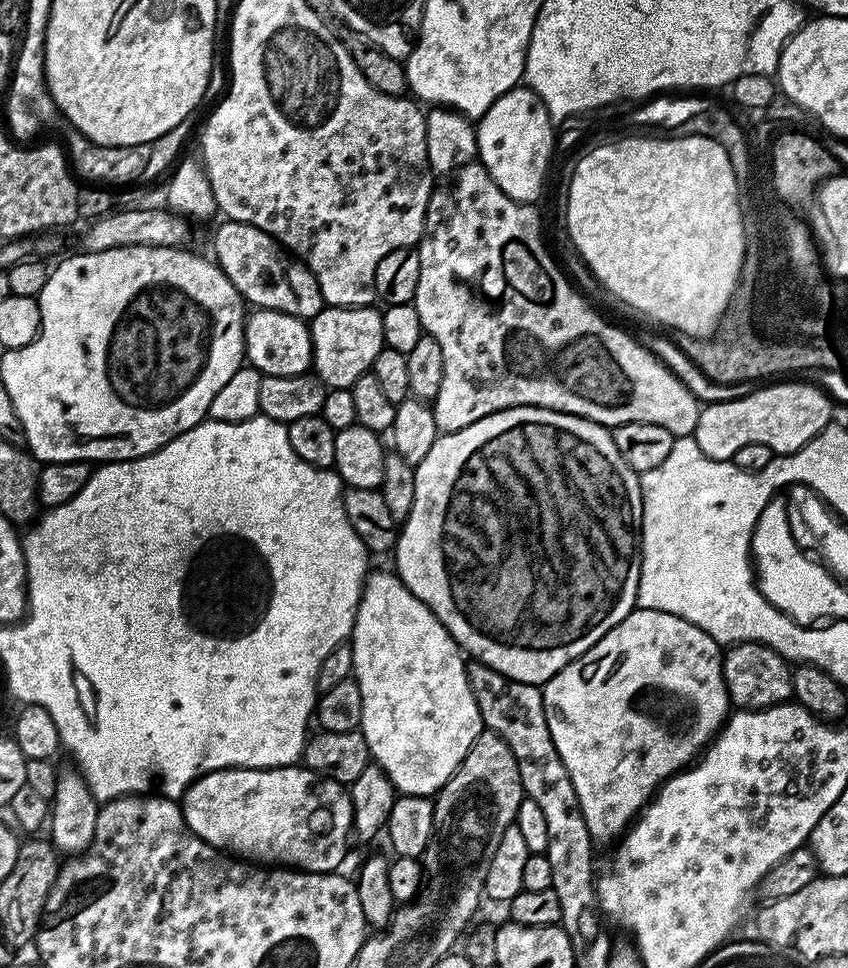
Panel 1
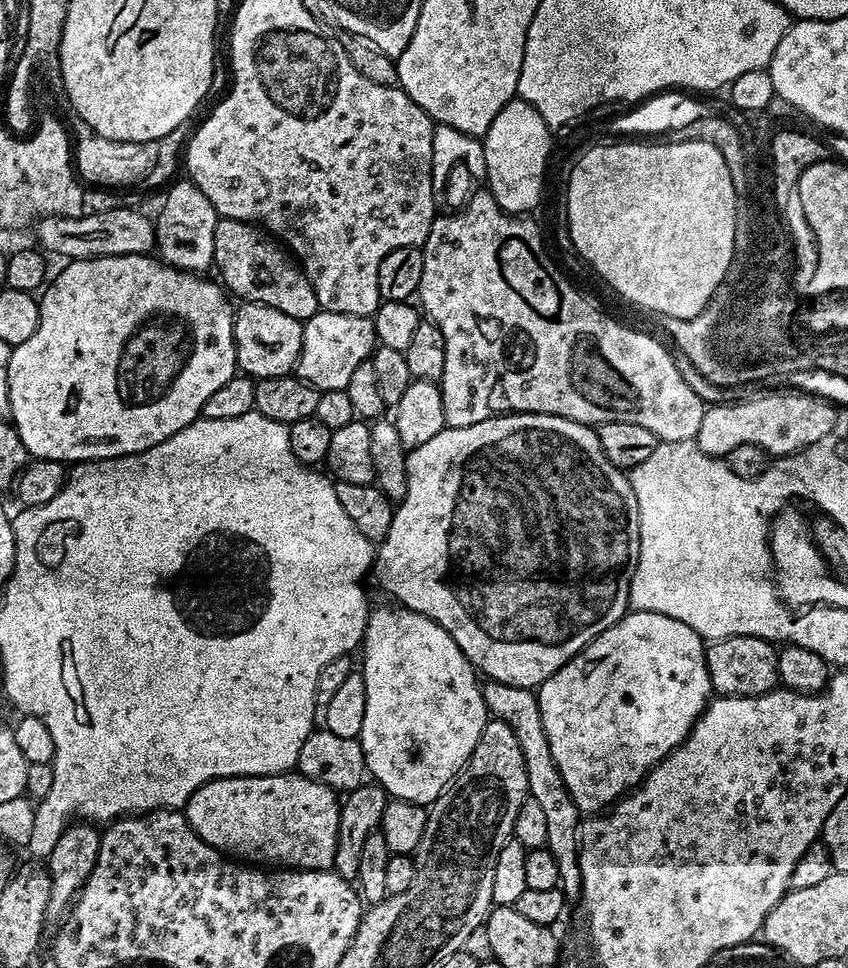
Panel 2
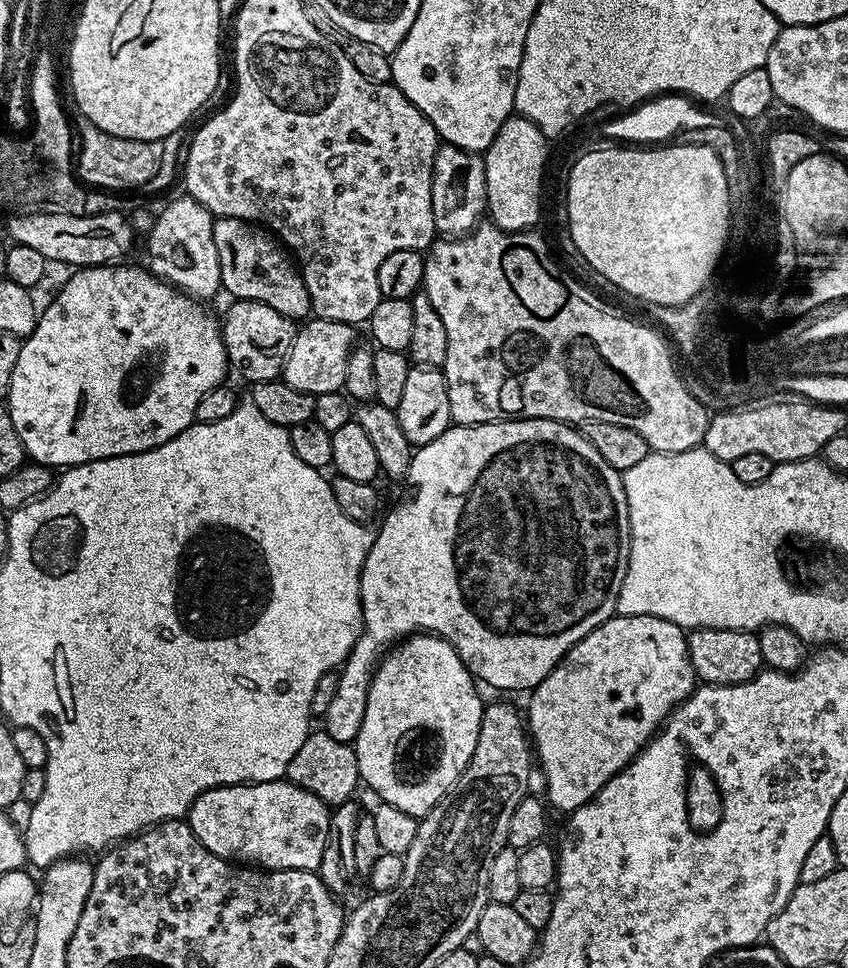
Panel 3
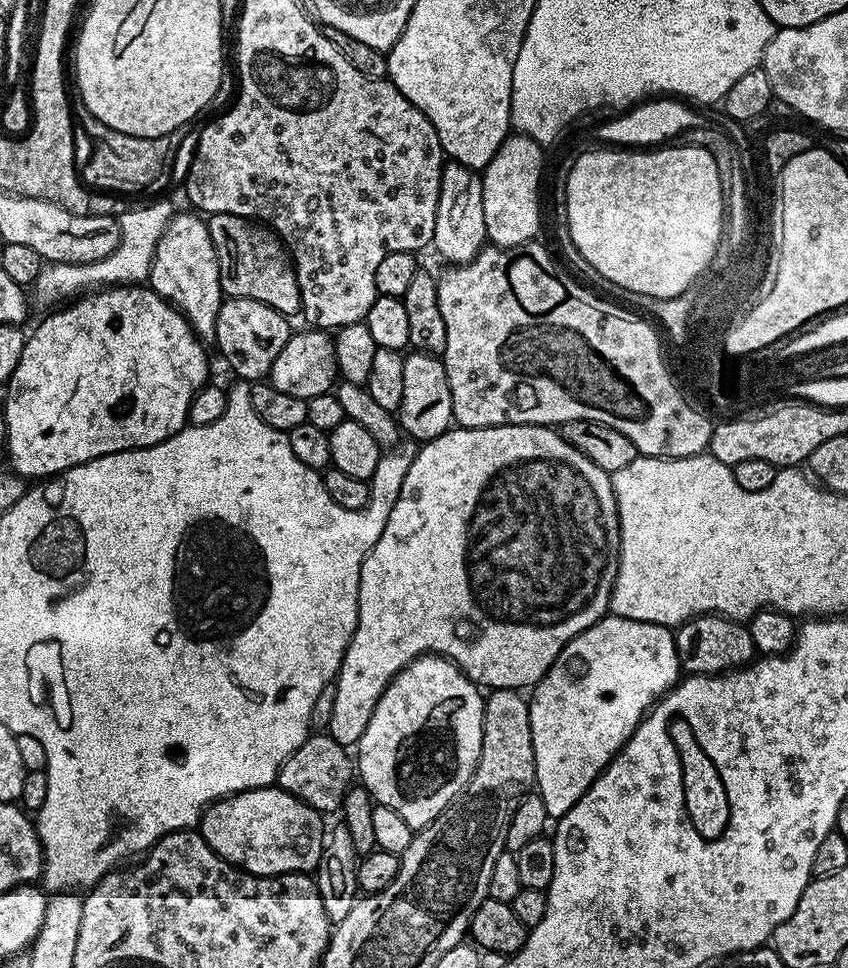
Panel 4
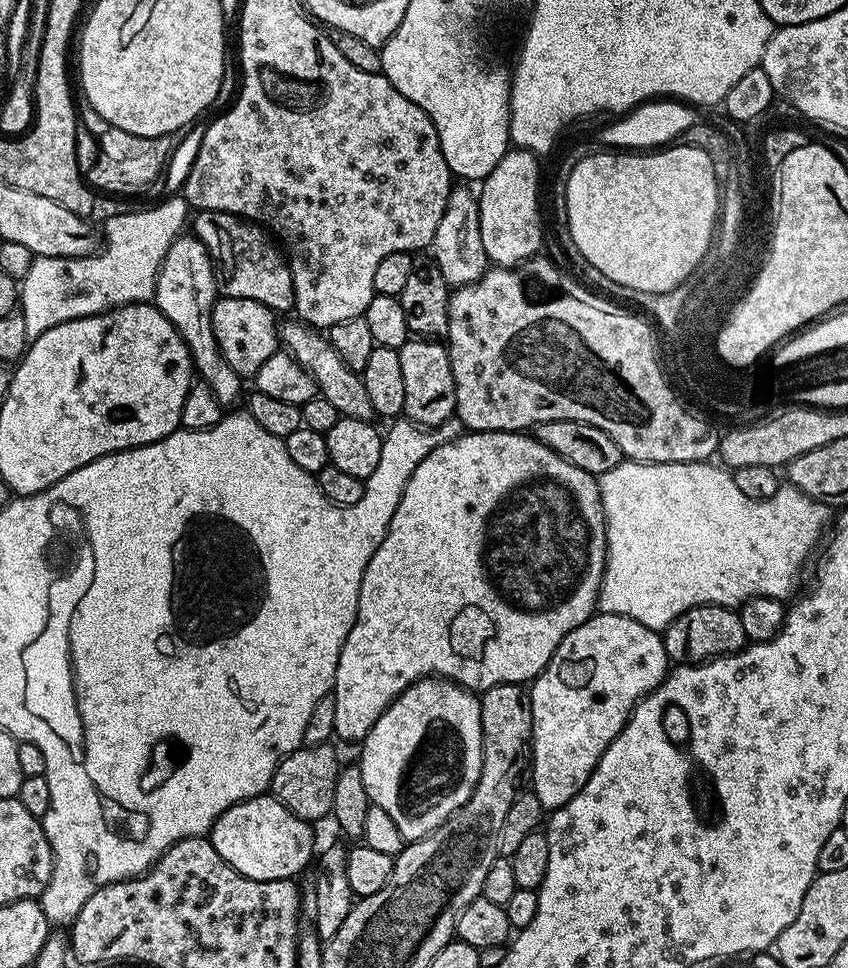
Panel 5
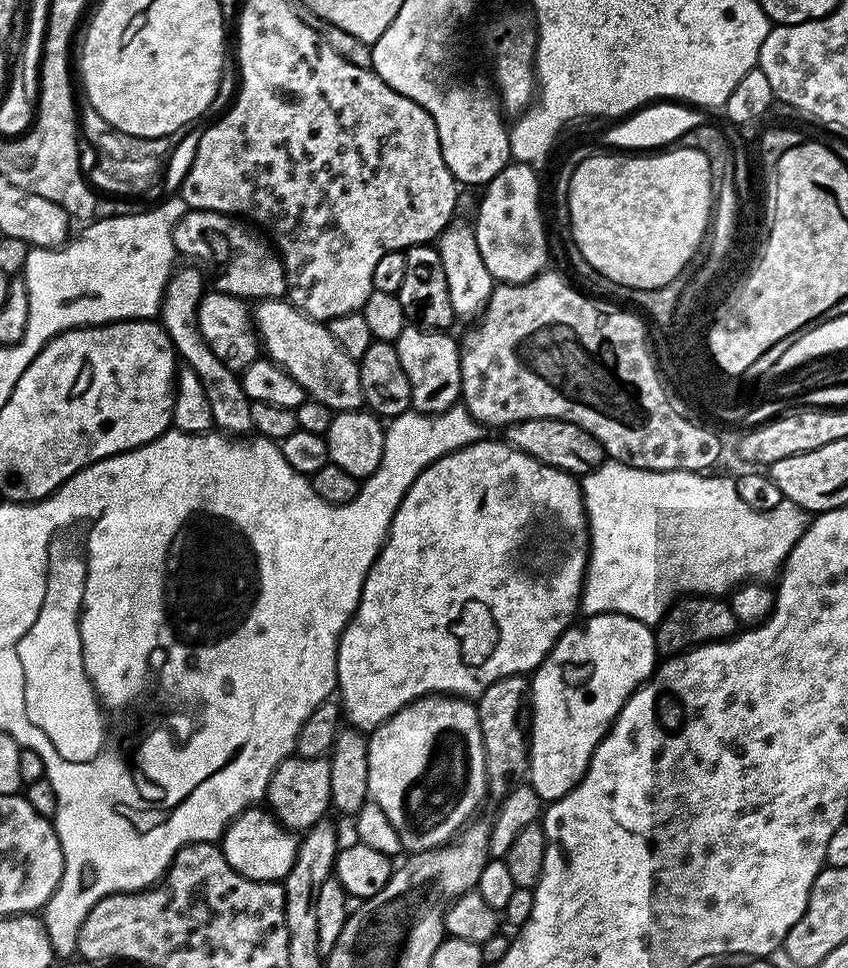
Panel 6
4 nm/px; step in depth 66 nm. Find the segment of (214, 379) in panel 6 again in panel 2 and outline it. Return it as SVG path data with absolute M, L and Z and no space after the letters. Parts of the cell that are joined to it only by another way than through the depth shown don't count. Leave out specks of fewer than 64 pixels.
M190 178L183 179L169 190L159 216L155 217L156 248L159 257L173 268L202 274L215 263L214 230L220 217L202 190Z

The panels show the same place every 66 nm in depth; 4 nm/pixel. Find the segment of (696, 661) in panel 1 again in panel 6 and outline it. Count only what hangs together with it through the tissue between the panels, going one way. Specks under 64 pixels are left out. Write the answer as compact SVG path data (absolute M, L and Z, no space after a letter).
M603 612L597 616L589 616L583 622L585 623L584 629L580 629L579 626L573 626L560 635L558 642L550 650L550 654L530 676L530 763L527 775L530 777L532 789L538 793L541 801L544 802L562 798L570 790L574 790L578 786L578 782L583 778L590 766L590 758L594 754L594 750L602 742L602 738L608 733L609 728L612 727L612 723L622 710L622 706L640 685L645 684L649 680L653 672L655 672L658 663L656 633L649 625L617 612Z

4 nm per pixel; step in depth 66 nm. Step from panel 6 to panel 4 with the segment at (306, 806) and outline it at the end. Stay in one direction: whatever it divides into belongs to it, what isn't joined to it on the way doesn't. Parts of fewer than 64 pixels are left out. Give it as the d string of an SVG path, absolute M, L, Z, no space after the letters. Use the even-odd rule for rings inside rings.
M310 734L286 762L282 762L278 786L294 798L306 802L315 812L329 814L339 813L344 803L344 795L354 784L354 760L348 757L349 749L334 742L327 734ZM353 776L353 780L352 780Z

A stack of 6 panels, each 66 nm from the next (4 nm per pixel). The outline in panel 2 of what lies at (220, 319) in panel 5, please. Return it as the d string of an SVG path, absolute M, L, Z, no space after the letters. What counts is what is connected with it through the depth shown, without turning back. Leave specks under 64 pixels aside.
M244 302L235 309L232 325L236 366L243 375L261 380L286 376L295 369L302 350L304 325L301 321L282 314L282 310L274 310L274 306Z

